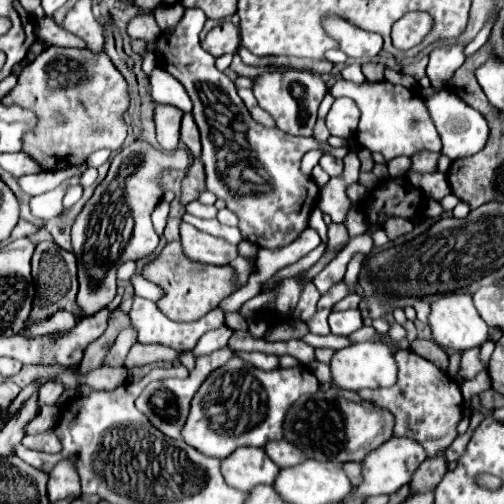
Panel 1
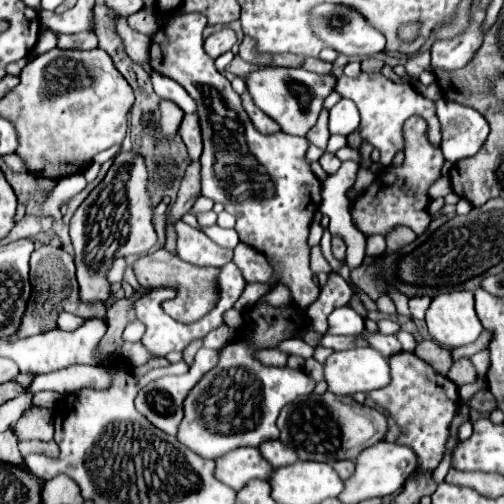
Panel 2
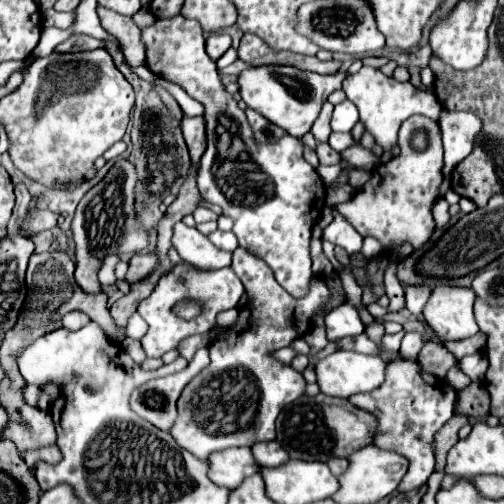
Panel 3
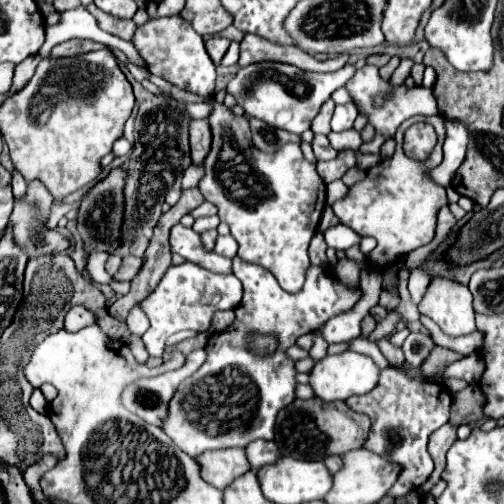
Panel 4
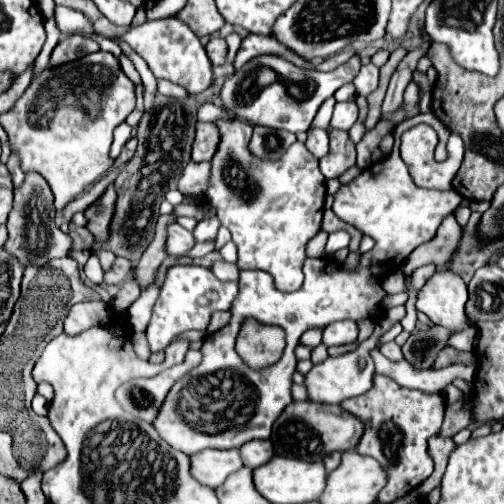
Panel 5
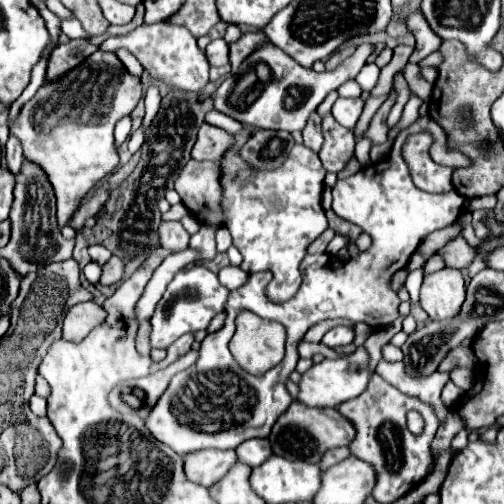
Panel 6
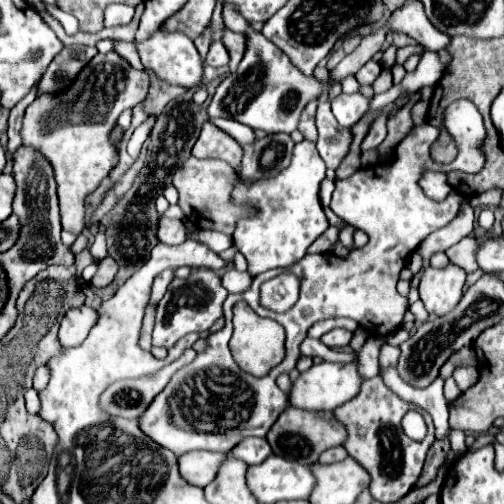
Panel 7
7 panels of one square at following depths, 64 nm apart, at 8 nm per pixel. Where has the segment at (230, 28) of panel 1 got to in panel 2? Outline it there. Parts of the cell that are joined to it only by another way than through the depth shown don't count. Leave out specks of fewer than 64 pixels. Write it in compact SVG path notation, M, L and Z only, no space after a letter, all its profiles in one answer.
M220 28L218 32L210 34L206 40L204 40L204 50L208 56L212 58L218 58L220 54L232 50L232 46L236 44L236 34L232 28Z

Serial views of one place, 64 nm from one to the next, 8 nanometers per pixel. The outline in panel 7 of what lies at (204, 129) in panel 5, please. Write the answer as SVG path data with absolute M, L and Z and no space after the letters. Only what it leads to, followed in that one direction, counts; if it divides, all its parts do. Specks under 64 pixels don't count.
M204 122L198 142L192 148L192 156L218 158L218 160L228 162L232 168L238 168L240 158L242 158L242 148L232 136L228 136L226 132L216 128L212 122Z

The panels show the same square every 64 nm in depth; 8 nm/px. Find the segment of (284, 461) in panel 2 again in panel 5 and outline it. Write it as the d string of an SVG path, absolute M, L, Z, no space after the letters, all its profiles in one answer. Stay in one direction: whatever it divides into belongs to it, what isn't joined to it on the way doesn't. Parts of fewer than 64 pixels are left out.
M252 440L240 448L240 454L244 456L244 466L254 470L270 462L270 458L274 456L274 448L270 440Z

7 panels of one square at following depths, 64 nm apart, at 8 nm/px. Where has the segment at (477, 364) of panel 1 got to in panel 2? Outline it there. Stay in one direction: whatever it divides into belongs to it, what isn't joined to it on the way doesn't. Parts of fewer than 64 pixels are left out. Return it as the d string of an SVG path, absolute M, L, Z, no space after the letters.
M462 358L462 360L456 360L448 372L448 378L454 380L456 386L462 386L462 384L470 384L476 380L476 372L470 364L470 360Z

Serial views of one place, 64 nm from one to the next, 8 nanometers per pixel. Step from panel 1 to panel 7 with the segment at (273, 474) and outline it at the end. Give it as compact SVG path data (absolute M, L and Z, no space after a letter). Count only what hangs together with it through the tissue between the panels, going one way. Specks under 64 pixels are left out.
M198 450L198 452L182 454L178 458L178 464L180 464L180 474L184 476L184 480L204 488L218 476L218 470L224 464L224 460L228 460L228 454L224 452Z

